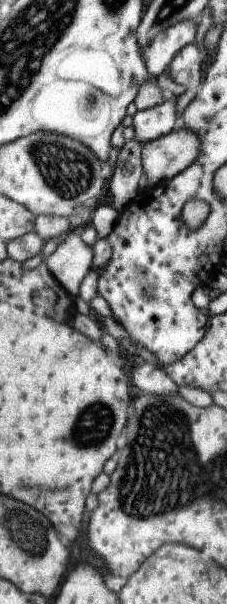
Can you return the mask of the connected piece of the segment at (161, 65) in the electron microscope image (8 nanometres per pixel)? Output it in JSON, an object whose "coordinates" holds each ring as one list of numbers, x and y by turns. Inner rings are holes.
{"coordinates":[[199,20,183,21,167,30,161,31,148,46,145,58,149,72,154,77,165,73,177,53,186,45,195,43]]}

